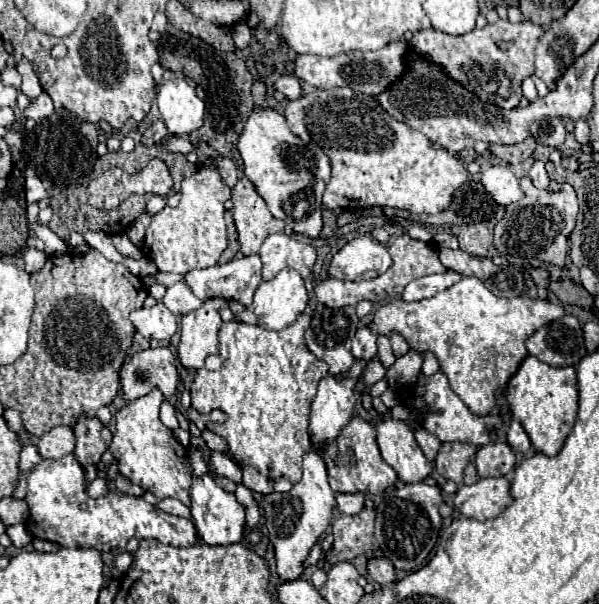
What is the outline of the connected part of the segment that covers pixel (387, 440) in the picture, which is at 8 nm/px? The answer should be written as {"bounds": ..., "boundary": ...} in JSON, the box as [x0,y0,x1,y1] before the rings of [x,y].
{"bounds":[377,414,433,482],"boundary":[[[411,414],[409,422],[383,420],[377,424],[377,444],[383,460],[397,472],[401,482],[421,482],[433,470],[431,462],[421,452],[409,424],[417,424],[417,416]]]}

